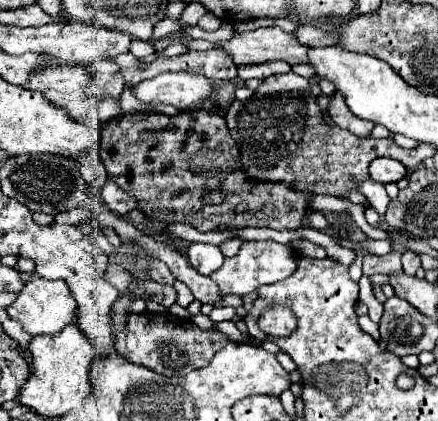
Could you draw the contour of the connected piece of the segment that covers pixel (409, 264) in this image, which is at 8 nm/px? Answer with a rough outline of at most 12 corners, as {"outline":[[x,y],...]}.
{"outline":[[415,252],[403,254],[403,270],[415,276],[421,260]]}

